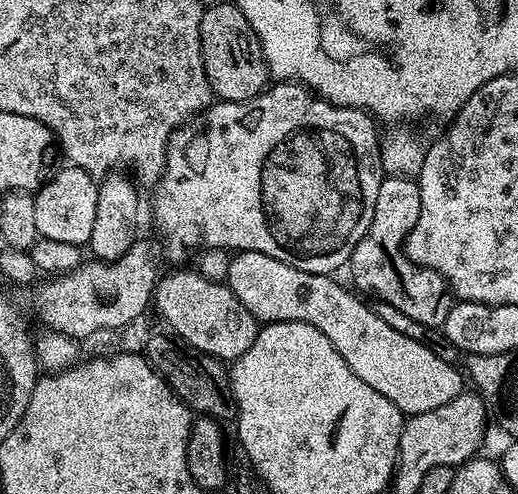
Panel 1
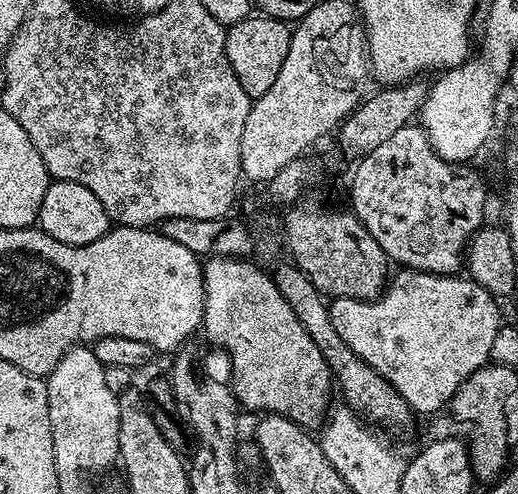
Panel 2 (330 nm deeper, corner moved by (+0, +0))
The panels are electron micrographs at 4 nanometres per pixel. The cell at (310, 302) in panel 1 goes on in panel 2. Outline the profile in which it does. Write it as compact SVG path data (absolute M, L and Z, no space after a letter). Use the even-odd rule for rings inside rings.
M400 270L391 277L382 295L375 300L347 300L341 296L335 297L328 304L330 322L334 322L334 330L338 330L338 338L362 358L406 402L413 413L436 412L440 407L451 405L452 396L459 387L475 371L489 363L494 334L502 327L500 308L497 297L478 286L471 278L463 275L435 276L429 272L414 272Z

